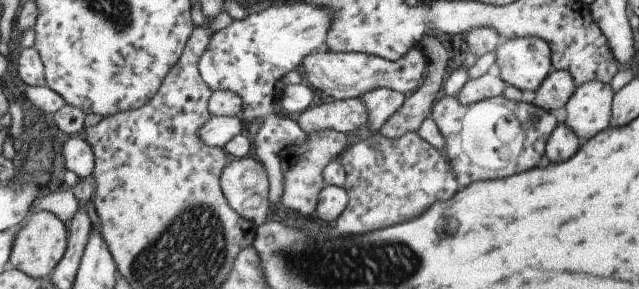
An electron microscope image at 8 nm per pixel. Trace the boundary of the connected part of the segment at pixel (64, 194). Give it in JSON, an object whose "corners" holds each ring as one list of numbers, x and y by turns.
{"corners":[[63,186,57,189,56,193,47,193,47,196,44,195,40,200,34,202,31,214,44,212,44,210,54,212,56,216,60,216,64,222,68,222,70,225,80,210,79,200,74,194,74,189]]}

